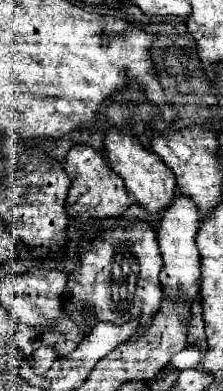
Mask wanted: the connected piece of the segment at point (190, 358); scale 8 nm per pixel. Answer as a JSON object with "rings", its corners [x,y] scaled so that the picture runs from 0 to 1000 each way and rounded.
{"rings":[[[834,887],[816,893],[807,903],[789,903],[789,913],[771,913],[762,923],[762,944],[789,939],[789,949],[816,949],[816,944],[870,944],[888,939],[888,928],[906,923],[915,903],[888,893],[888,887]]]}

